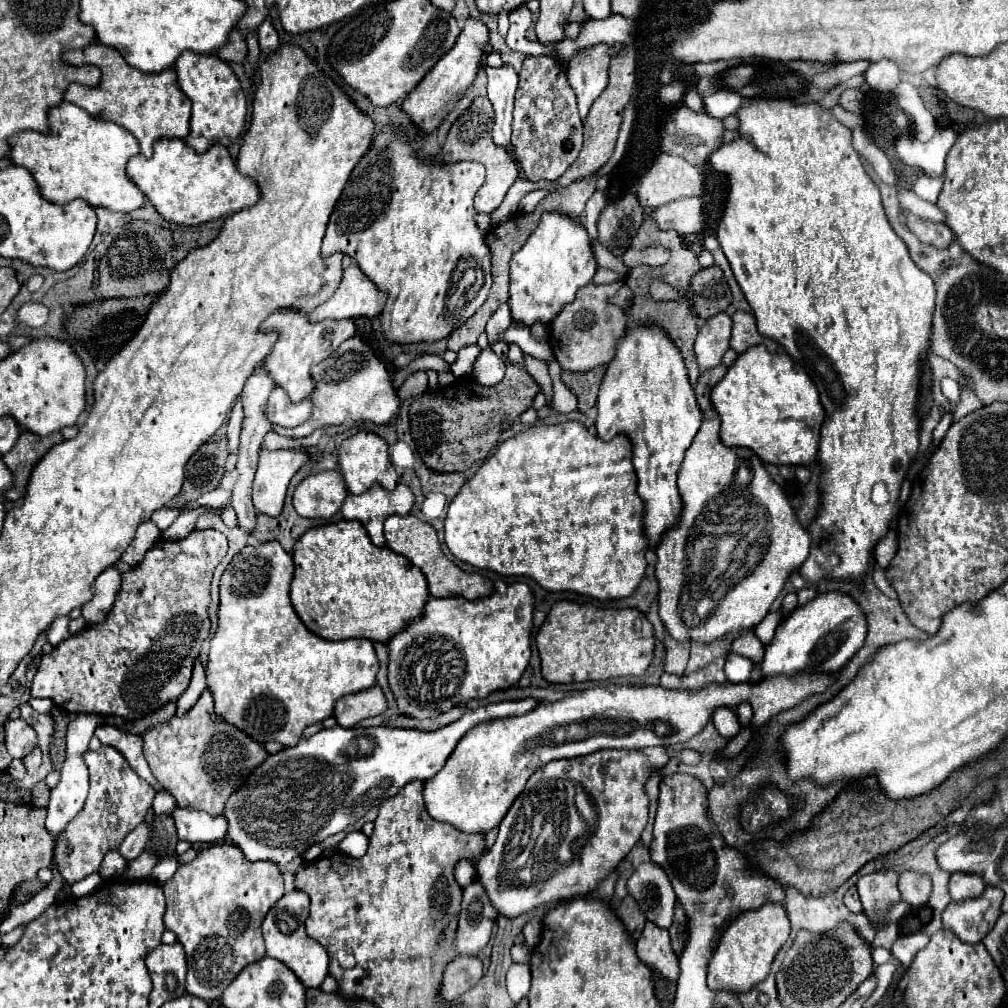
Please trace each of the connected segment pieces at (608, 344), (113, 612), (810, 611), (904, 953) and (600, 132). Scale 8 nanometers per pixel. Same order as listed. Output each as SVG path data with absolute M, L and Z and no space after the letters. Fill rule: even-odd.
M622 282L586 284L582 290L578 290L576 300L572 304L566 304L564 310L560 310L560 314L550 322L550 332L548 332L550 346L562 370L586 372L596 366L604 366L614 358L614 344L626 328L626 312L610 304L608 300L618 292L620 286ZM578 330L580 330L580 342L578 342Z
M206 528L206 530L194 530L190 536L182 538L182 540L158 540L142 558L140 564L134 566L134 570L130 572L124 572L122 574L122 584L120 584L120 590L116 594L116 600L114 600L114 606L110 608L110 612L106 614L106 620L92 626L92 628L86 628L82 630L80 634L76 636L70 636L68 640L64 640L62 644L58 644L54 648L52 654L44 654L40 664L38 664L38 672L34 676L34 688L32 688L32 696L34 698L50 698L54 700L56 706L64 708L66 712L76 712L76 714L114 714L114 716L122 716L126 720L136 720L136 718L142 718L142 716L148 716L156 710L160 710L162 706L178 700L184 690L188 688L190 684L190 676L192 676L192 668L194 668L194 662L200 654L200 648L202 648L202 640L208 638L208 630L210 630L210 612L208 612L208 604L210 604L210 584L212 584L212 574L214 574L214 568L220 564L220 560L226 556L226 550L228 550L228 538L220 532L220 530L214 530L214 528Z
M838 592L820 594L802 608L796 608L792 614L786 616L784 622L774 632L774 638L770 644L764 644L764 658L760 664L756 664L750 658L728 654L726 658L726 680L732 684L744 684L748 682L754 668L760 668L762 678L774 678L774 676L786 676L796 678L800 674L836 674L862 646L866 638L866 620L858 604Z
M916 932L916 934L908 934L908 936L900 936L896 938L894 946L892 946L892 954L900 960L900 964L904 968L910 966L910 962L914 960L916 952L922 950L926 944L928 944L928 936L922 934L922 932Z
M628 44L626 48L622 48L618 54L612 56L612 62L610 62L610 82L606 86L606 90L598 96L598 100L592 104L590 108L590 114L586 118L586 124L584 124L584 146L578 154L578 158L574 160L574 164L566 170L566 174L562 174L562 178L558 178L556 182L550 182L550 180L540 180L540 182L532 182L534 190L556 190L556 188L562 188L562 186L568 186L570 182L578 180L578 178L584 178L596 170L600 170L612 156L614 152L614 146L616 146L616 138L618 138L618 130L620 130L620 124L622 124L622 112L626 110L630 98L632 98L632 92L634 92L634 68L636 68L636 44Z

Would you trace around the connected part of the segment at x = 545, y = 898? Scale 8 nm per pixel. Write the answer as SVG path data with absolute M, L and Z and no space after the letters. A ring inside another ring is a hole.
M598 750L570 760L552 760L536 770L526 782L524 792L502 818L494 846L476 864L478 880L494 904L494 910L506 918L516 918L538 906L580 898L596 890L640 840L648 822L644 784L650 772L652 768L638 750ZM578 792L586 794L590 806L574 806Z

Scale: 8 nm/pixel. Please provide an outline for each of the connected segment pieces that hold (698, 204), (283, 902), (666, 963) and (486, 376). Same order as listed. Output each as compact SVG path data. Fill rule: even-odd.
M684 198L668 202L654 210L654 220L662 230L676 230L678 234L698 234L706 230L706 214L702 198Z
M294 890L290 894L284 894L266 914L266 918L262 922L262 934L266 940L266 954L270 958L284 962L300 978L300 982L306 988L318 988L328 974L328 954L304 930L304 920L308 916L308 908L310 908L310 898L304 892Z
M646 922L644 932L636 942L636 952L644 964L656 968L664 978L668 978L668 980L678 978L678 974L680 974L678 958L674 956L666 928Z
M482 350L474 362L472 376L484 386L494 386L504 378L504 368L504 362L492 350Z

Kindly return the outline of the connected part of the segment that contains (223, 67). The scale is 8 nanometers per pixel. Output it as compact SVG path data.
M182 54L174 68L182 92L192 100L190 134L186 144L196 152L206 152L214 144L230 146L246 126L246 96L232 68L214 54Z

